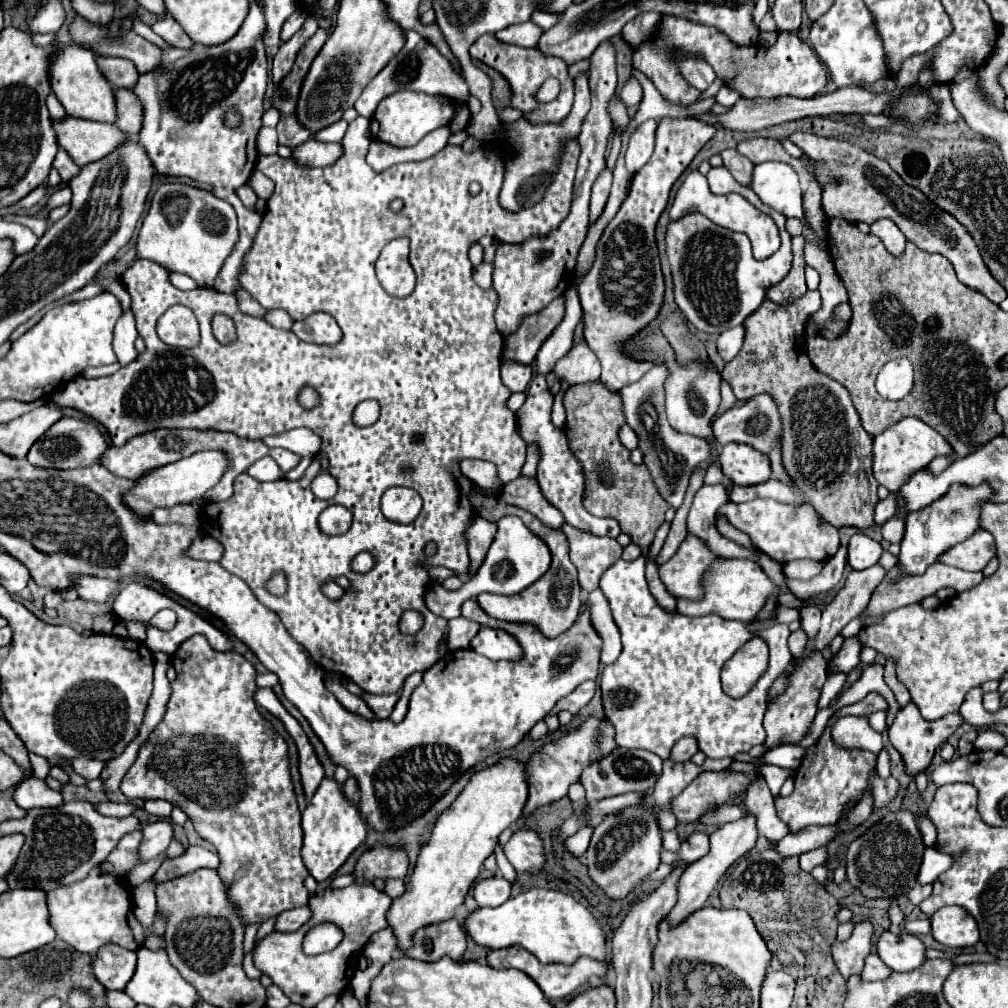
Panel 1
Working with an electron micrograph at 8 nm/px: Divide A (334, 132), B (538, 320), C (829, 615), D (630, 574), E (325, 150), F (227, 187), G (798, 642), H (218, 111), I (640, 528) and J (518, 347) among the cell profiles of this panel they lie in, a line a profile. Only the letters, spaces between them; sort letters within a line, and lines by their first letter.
A
B J
C
D
E
F H
G
I

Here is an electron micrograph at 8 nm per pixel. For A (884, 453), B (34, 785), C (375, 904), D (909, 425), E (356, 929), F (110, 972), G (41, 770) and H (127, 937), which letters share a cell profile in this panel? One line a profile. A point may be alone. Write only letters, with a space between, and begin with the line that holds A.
A D
B
C E
F
G
H

